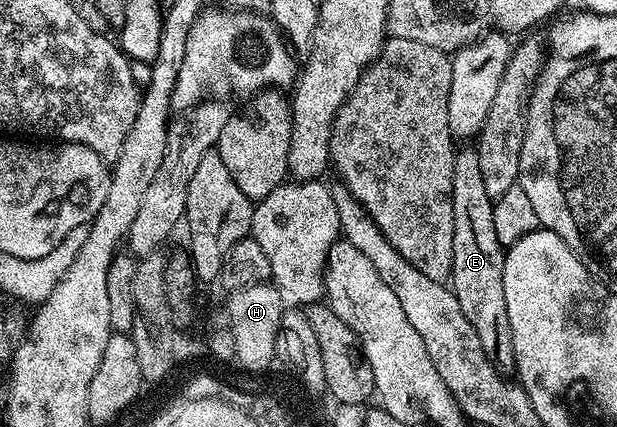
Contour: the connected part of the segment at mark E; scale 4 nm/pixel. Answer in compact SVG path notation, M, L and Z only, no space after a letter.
M460 147L453 162L453 266L449 287L457 298L465 318L477 330L477 338L481 342L481 350L489 358L489 362L507 378L515 370L515 351L513 350L513 330L509 326L509 306L505 306L505 246L497 242L497 230L493 227L493 197L485 190L485 182L481 178L481 162L479 153L474 147Z

